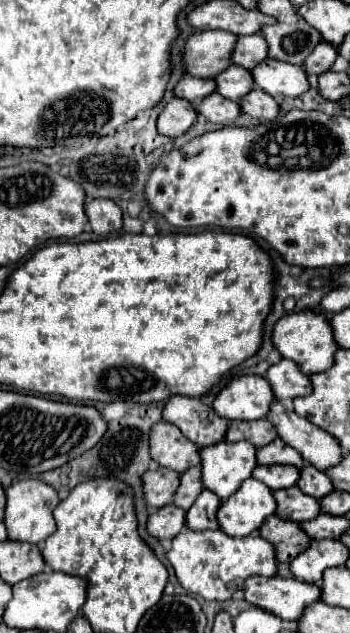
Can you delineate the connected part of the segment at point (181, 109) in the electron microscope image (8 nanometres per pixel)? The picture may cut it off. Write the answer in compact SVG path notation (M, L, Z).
M173 98L171 102L167 102L167 106L157 118L157 132L169 138L177 138L185 134L195 120L197 120L197 112L191 106L191 102Z

